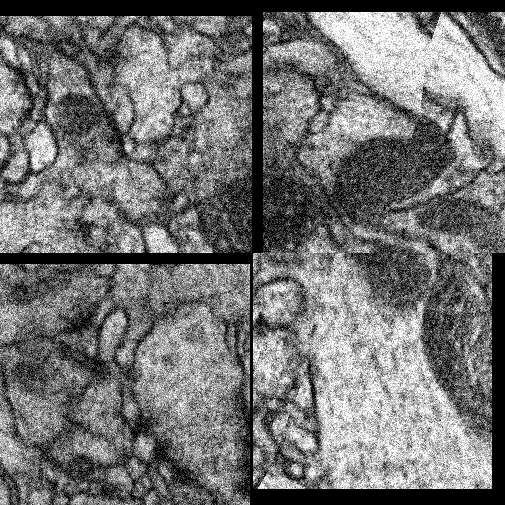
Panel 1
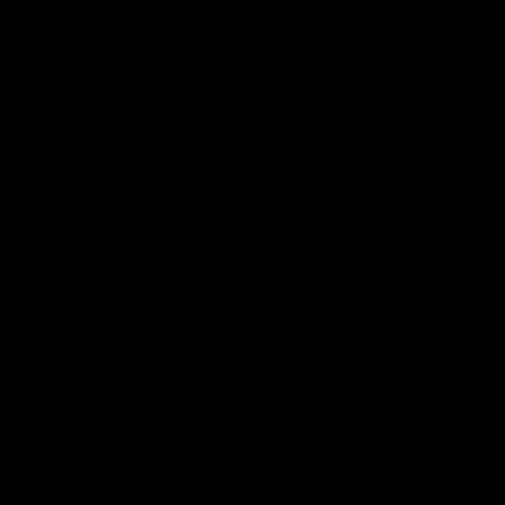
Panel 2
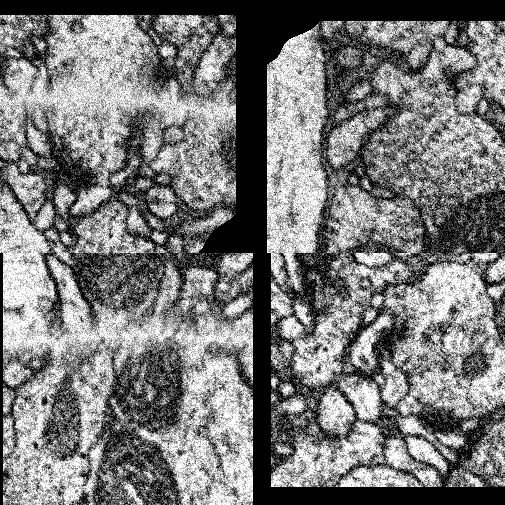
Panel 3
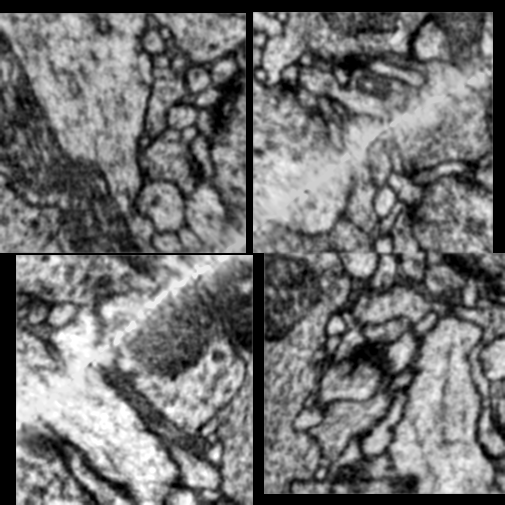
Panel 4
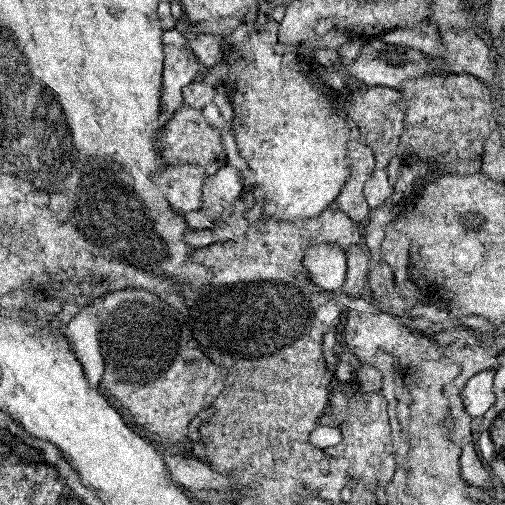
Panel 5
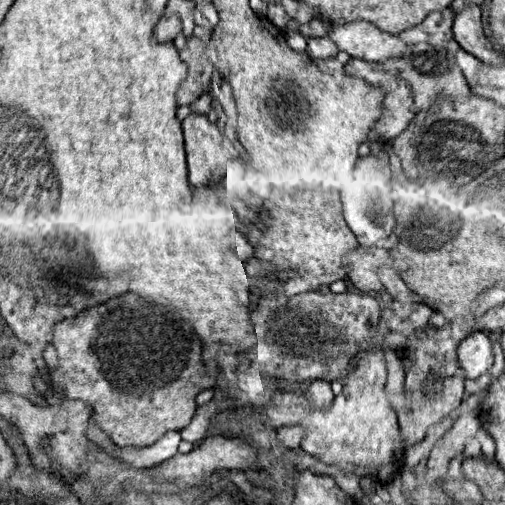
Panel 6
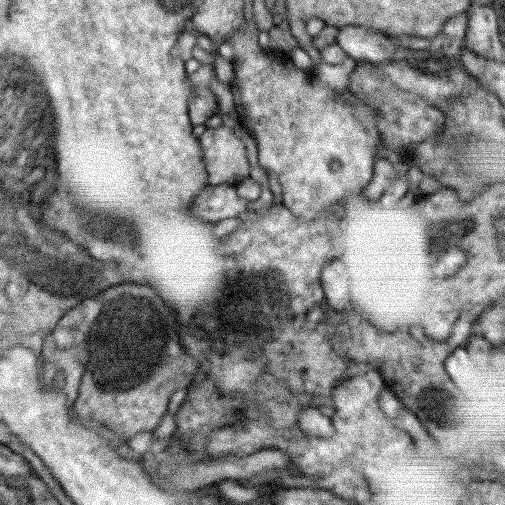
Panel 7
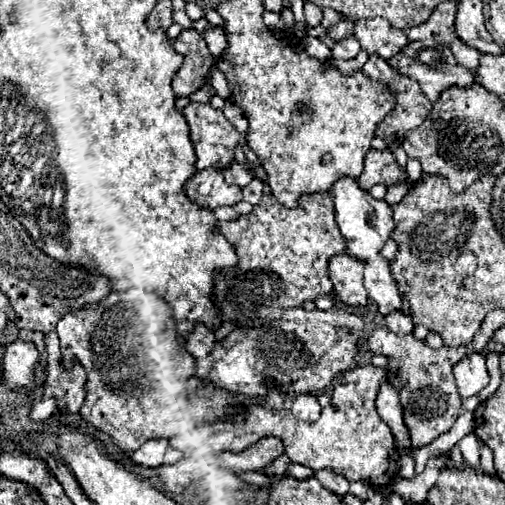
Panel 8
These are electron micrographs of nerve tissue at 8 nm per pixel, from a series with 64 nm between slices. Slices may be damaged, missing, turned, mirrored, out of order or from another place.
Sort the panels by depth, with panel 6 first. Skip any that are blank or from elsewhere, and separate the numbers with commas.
6, 8, 7, 1, 3, 5, 4

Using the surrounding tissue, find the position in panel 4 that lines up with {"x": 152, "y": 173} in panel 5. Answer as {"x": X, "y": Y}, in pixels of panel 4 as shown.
{"x": 141, "y": 192}

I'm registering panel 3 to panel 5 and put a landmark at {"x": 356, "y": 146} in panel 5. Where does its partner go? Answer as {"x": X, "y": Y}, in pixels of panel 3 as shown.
{"x": 146, "y": 22}

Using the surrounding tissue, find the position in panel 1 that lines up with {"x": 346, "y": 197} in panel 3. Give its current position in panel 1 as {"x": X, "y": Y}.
{"x": 352, "y": 103}

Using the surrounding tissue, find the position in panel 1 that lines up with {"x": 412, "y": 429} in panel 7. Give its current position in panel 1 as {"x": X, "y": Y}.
{"x": 111, "y": 93}

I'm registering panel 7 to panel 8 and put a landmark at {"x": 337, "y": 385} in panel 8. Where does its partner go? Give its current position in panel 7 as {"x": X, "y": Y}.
{"x": 341, "y": 395}

